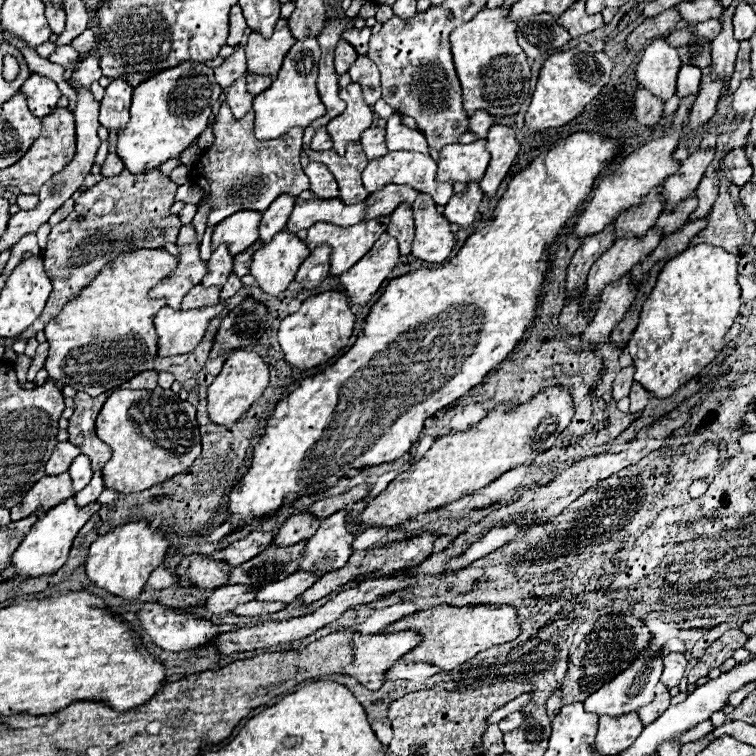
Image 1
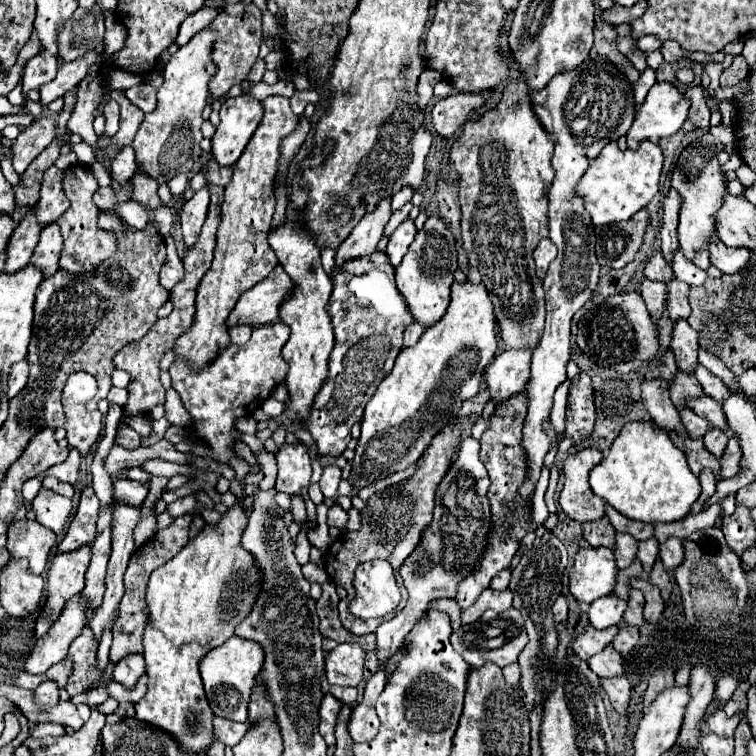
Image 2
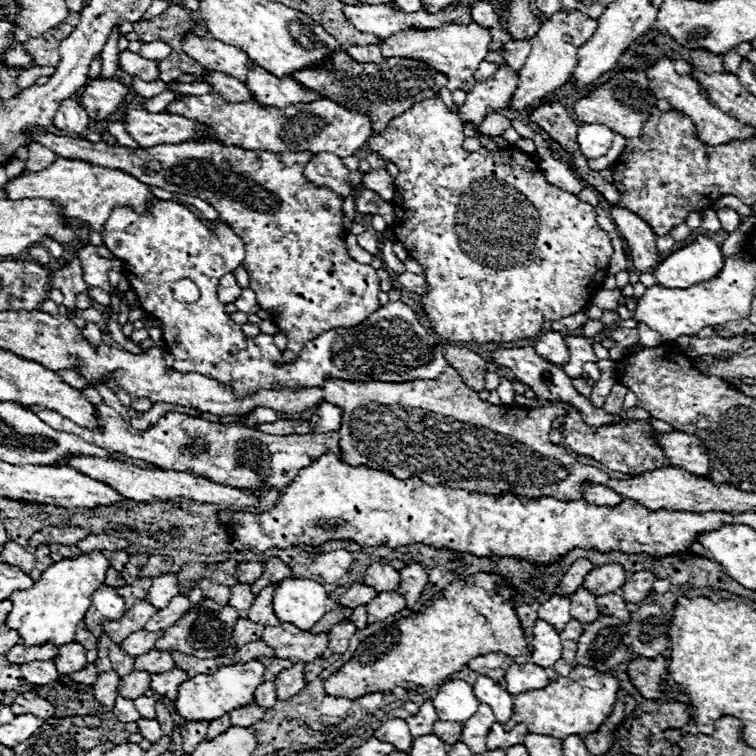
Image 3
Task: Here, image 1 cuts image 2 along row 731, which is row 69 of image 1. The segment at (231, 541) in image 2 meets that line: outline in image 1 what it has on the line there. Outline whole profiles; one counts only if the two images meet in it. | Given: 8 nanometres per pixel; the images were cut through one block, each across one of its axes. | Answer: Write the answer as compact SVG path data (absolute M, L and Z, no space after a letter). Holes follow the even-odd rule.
M182 62L138 84L132 96L130 122L126 130L118 132L116 146L116 154L122 158L126 170L148 172L168 158L180 156L208 128L208 116L220 94L222 88L216 84L212 68L202 62Z

